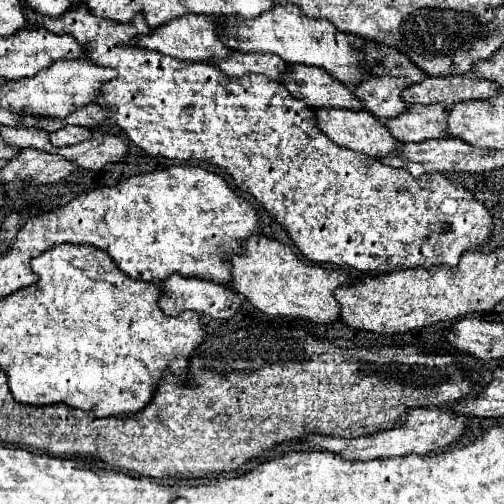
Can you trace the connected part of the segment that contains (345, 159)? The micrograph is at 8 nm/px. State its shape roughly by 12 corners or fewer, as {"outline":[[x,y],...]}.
{"outline":[[28,21],[120,75],[148,155],[202,161],[314,263],[458,265],[494,223],[444,173],[334,145],[268,77]]}

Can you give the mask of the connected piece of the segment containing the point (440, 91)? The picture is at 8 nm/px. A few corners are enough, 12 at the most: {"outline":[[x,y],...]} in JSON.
{"outline":[[468,75],[406,85],[404,103],[454,105],[500,93]]}

